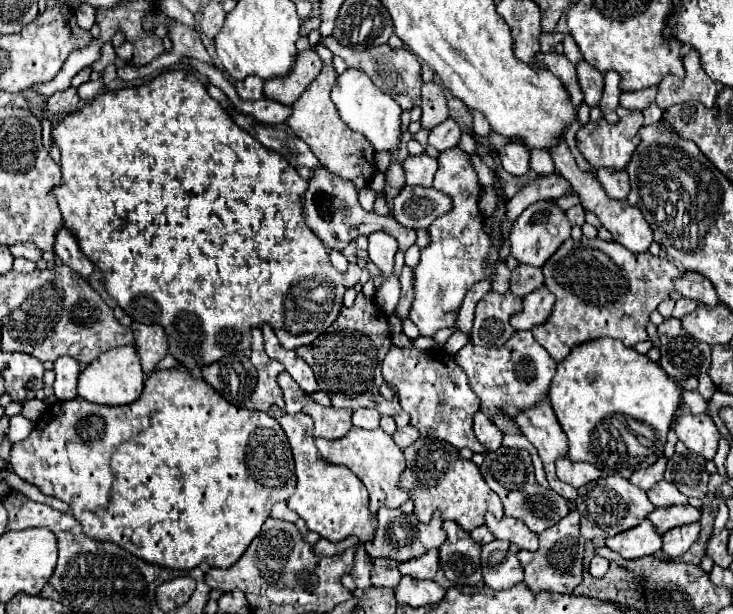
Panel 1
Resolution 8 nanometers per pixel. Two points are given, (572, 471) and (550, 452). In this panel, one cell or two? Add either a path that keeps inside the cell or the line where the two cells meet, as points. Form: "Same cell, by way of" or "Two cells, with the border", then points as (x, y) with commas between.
Two cells, with the border (567, 457), (561, 457), (555, 463), (556, 474), (562, 482), (571, 484), (572, 486), (574, 486), (574, 488), (577, 489)

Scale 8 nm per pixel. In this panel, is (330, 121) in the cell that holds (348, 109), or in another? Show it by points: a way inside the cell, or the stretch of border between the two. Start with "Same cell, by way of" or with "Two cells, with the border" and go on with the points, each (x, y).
Two cells, with the border (339, 75), (330, 92), (330, 98), (334, 106), (336, 106), (340, 120), (350, 130), (364, 135), (365, 139), (368, 139), (370, 143)

